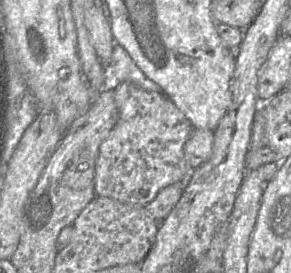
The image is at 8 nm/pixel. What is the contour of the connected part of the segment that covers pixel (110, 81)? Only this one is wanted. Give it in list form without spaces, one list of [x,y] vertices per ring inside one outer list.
[[[115,42],[111,61],[109,64],[105,64],[104,89],[114,90],[118,84],[124,81],[149,91],[163,92],[159,85],[150,80],[139,69],[129,53]]]

